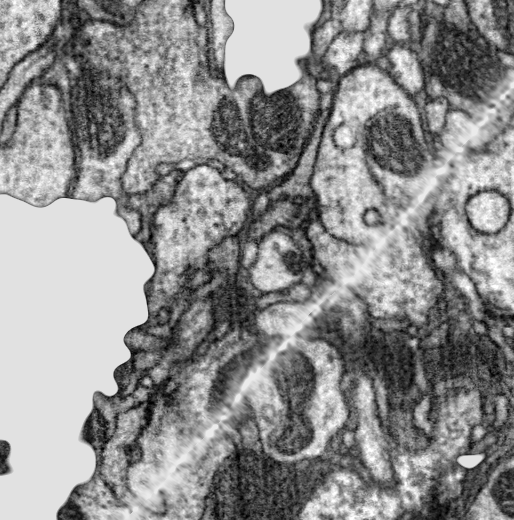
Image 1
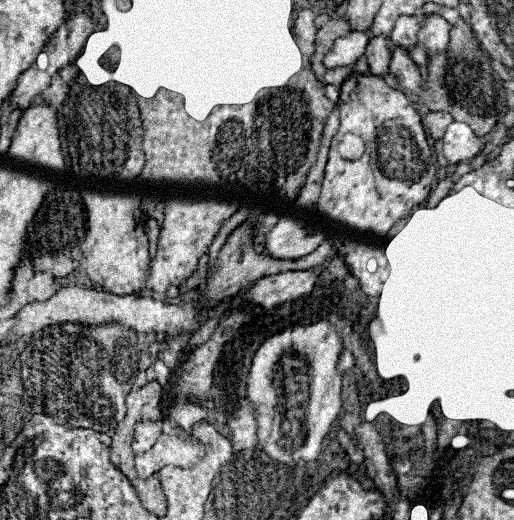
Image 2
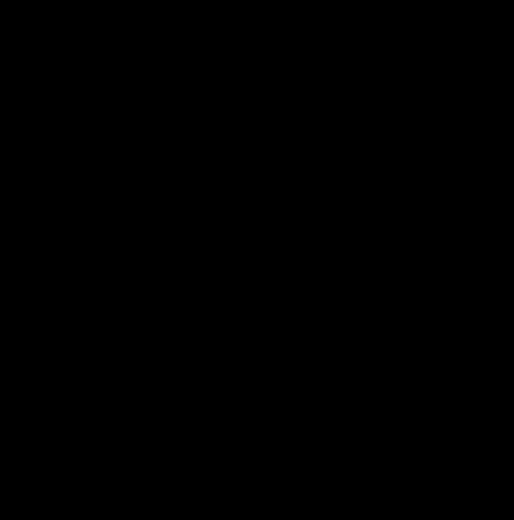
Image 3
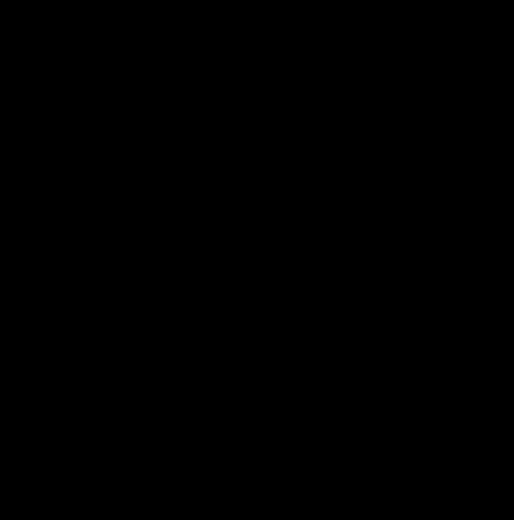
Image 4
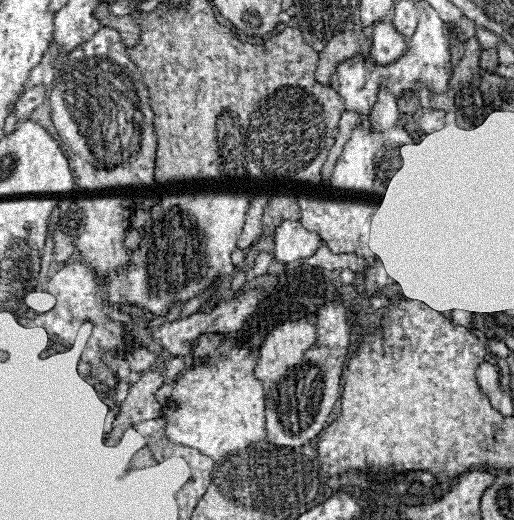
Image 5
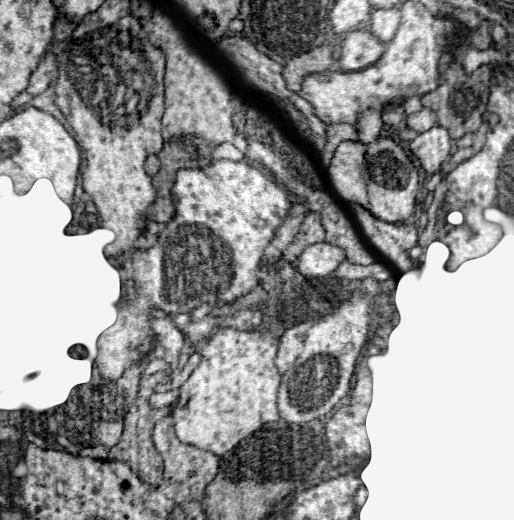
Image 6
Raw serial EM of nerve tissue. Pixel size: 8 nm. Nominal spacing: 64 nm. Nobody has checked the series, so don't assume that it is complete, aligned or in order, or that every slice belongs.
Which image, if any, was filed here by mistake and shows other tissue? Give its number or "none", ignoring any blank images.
none

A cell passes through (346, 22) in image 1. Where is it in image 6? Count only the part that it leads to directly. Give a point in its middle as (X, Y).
(350, 12)

